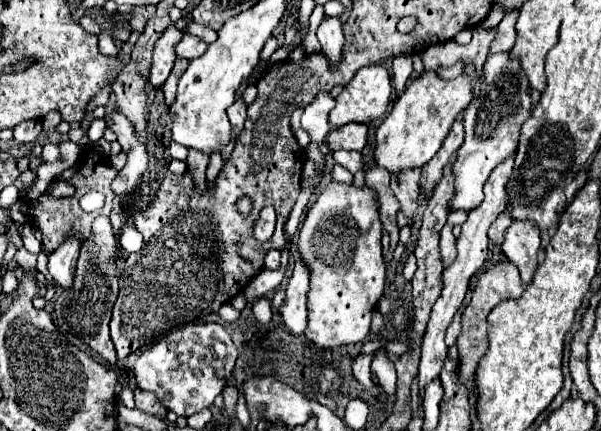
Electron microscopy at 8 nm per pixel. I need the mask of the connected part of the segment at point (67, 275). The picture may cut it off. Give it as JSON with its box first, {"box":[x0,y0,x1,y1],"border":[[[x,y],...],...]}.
{"box":[48,236,80,288],"border":[[[66,236],[64,242],[48,258],[48,272],[60,288],[70,288],[74,282],[74,264],[78,260],[80,248],[78,240],[78,236]]]}

